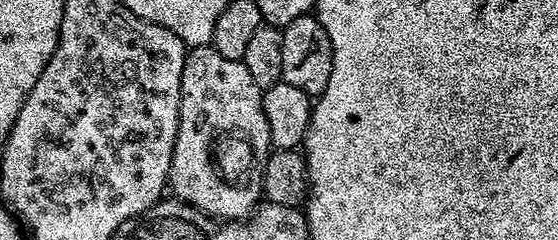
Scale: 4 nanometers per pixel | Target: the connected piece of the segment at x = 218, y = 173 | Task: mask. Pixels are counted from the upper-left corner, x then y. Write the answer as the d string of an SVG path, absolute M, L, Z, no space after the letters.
M212 46L204 48L189 48L185 54L183 62L183 74L181 75L181 101L179 102L179 130L175 138L175 150L173 151L173 165L169 171L168 187L173 188L172 195L181 200L184 204L189 204L199 211L205 212L208 216L220 218L225 222L240 222L253 215L262 199L261 175L265 169L265 159L269 157L271 145L269 142L269 131L267 130L267 114L263 114L263 102L261 94L263 89L251 78L251 73L247 71L247 66L240 60L223 58Z

